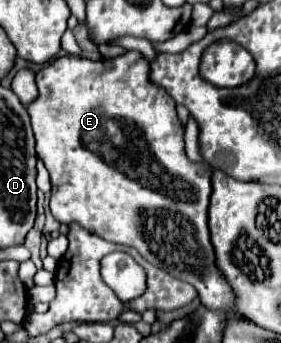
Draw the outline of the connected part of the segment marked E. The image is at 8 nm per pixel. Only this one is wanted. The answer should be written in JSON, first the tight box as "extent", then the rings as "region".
{"extent":[28,50,234,310],"region":[[[138,50],[102,60],[66,54],[36,74],[40,96],[28,106],[28,114],[36,136],[36,154],[50,172],[50,212],[60,224],[78,222],[110,242],[136,248],[154,266],[192,284],[206,308],[228,310],[234,306],[234,294],[214,264],[214,248],[208,232],[212,168],[204,162],[188,160],[184,152],[184,126],[178,120],[176,102],[148,74],[150,62]]]}

